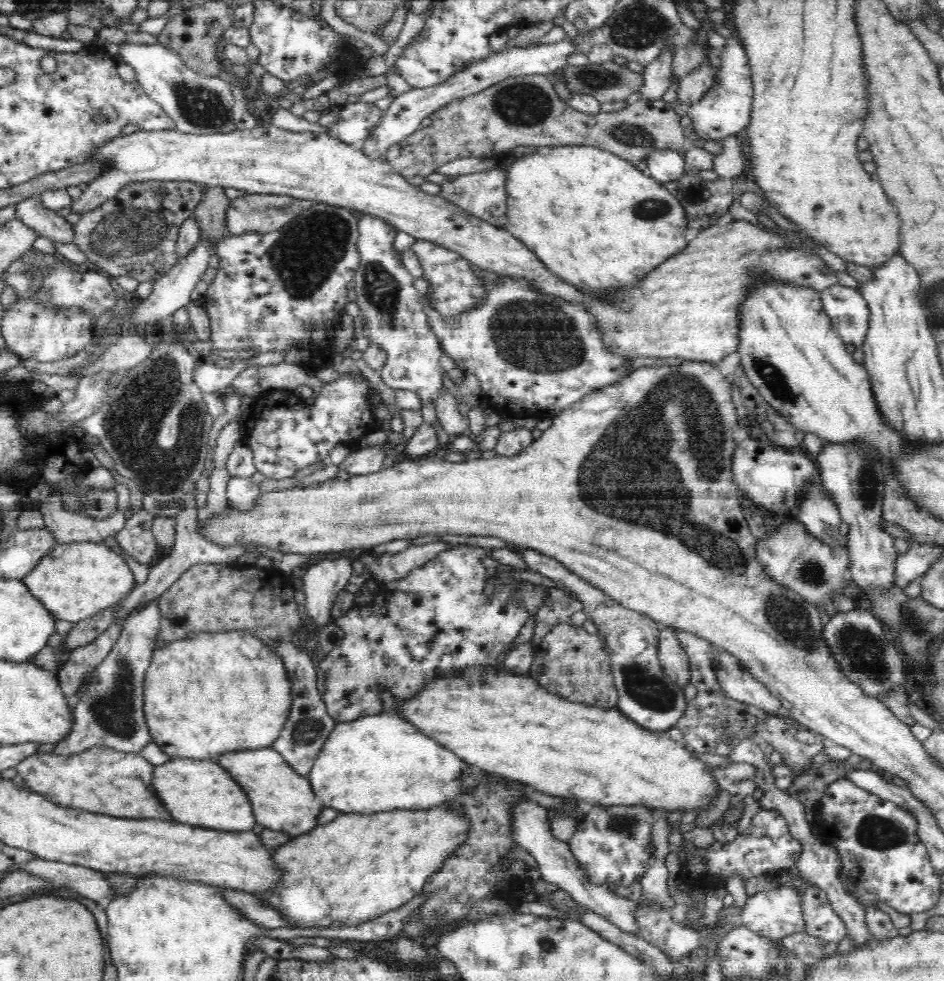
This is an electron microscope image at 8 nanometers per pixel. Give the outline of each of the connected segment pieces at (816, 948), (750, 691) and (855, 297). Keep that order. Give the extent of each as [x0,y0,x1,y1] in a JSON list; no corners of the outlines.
[[781,931,838,964],[713,650,792,716],[820,284,870,347]]

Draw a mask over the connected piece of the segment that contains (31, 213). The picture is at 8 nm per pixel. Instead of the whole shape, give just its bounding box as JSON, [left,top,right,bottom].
[15,196,73,244]

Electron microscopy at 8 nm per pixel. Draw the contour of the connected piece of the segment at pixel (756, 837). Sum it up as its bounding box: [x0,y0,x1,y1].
[674,809,803,891]

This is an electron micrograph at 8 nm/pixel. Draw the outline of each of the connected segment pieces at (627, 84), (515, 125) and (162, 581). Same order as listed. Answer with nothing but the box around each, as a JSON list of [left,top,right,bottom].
[[562,60,644,103],[384,74,687,177],[113,492,247,624]]

